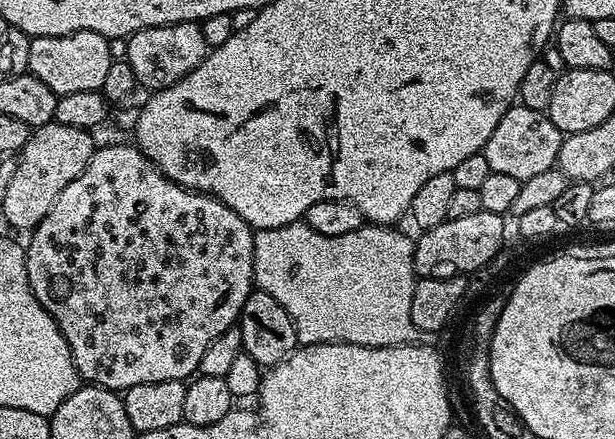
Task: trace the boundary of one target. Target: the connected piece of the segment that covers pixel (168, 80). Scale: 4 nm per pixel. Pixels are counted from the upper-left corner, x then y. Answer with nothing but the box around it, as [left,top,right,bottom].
[127,21,209,91]

